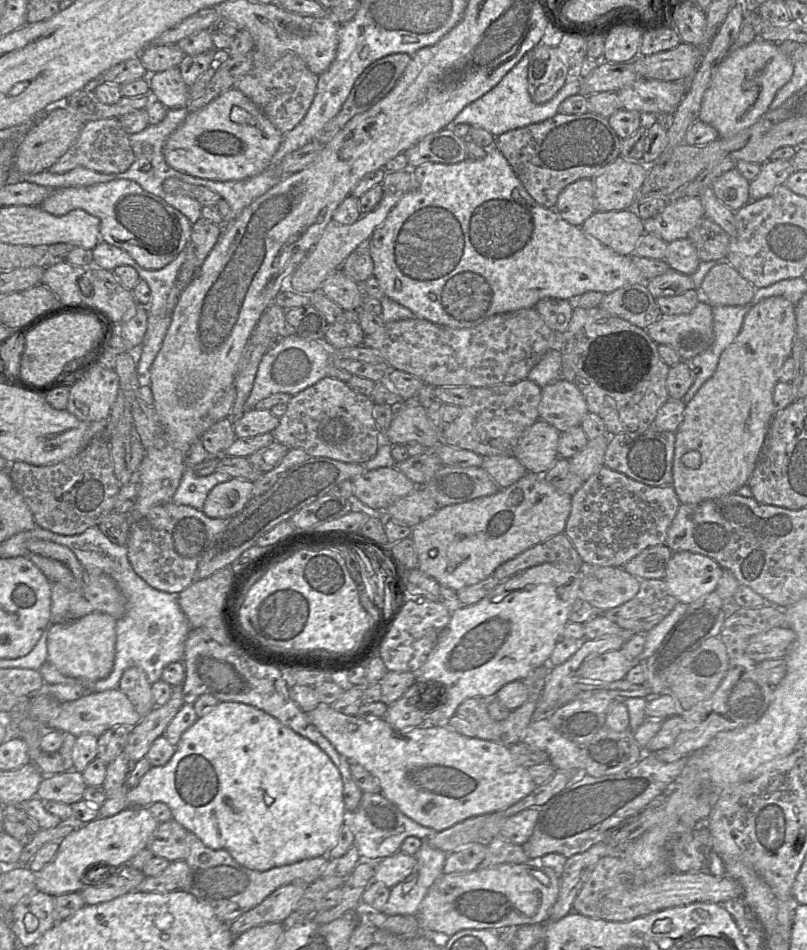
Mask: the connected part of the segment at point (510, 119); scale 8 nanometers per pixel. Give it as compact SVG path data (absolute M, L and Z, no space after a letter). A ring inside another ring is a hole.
M527 52L496 86L464 107L445 128L452 131L456 124L464 123L470 127L483 128L493 136L498 137L507 131L539 123L553 117L559 112L559 106L566 98L581 93L581 79L583 78L578 75L572 75L551 100L544 104L535 104L528 92L528 66L529 54Z

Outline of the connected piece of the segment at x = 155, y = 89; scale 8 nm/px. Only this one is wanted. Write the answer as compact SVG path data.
M179 67L162 72L147 73L146 81L153 96L168 109L187 108L190 102L189 87L181 77Z

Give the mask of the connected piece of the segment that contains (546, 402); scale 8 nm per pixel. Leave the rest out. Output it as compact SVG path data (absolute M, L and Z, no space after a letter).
M561 377L540 389L539 420L551 424L560 432L581 424L588 407L582 393L573 383Z

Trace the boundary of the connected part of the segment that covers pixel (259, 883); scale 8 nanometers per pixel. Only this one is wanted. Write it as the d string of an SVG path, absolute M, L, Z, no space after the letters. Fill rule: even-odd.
M188 832L187 843L189 855L185 862L191 870L190 885L183 887L182 891L189 892L209 904L217 918L227 924L231 924L242 914L259 905L281 886L294 882L311 884L320 878L329 860L327 855L318 856L266 871L257 871L240 865L226 850L214 850L205 846L191 832Z

